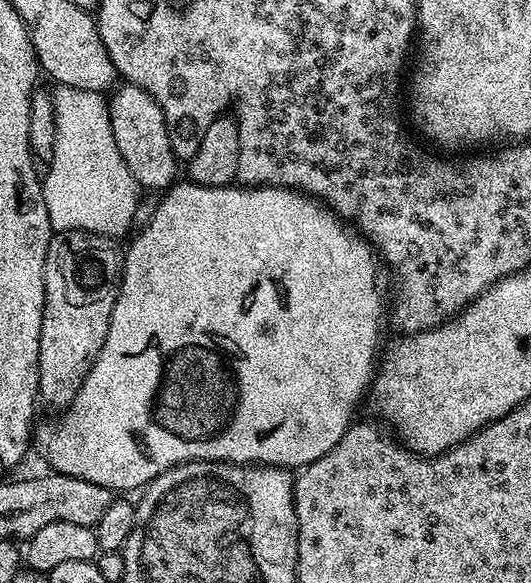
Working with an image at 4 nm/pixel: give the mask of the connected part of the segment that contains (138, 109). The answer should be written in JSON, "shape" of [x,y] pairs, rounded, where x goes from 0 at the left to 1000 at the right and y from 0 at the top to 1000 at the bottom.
{"shape":[[[226,144],[209,156],[203,190],[207,220],[215,220],[215,247],[222,247],[222,261],[230,261],[230,274],[237,274],[237,288],[245,288],[245,302],[252,302],[256,317],[273,328],[315,328],[333,310],[335,273],[313,226],[309,194],[290,165],[258,148]]]}

